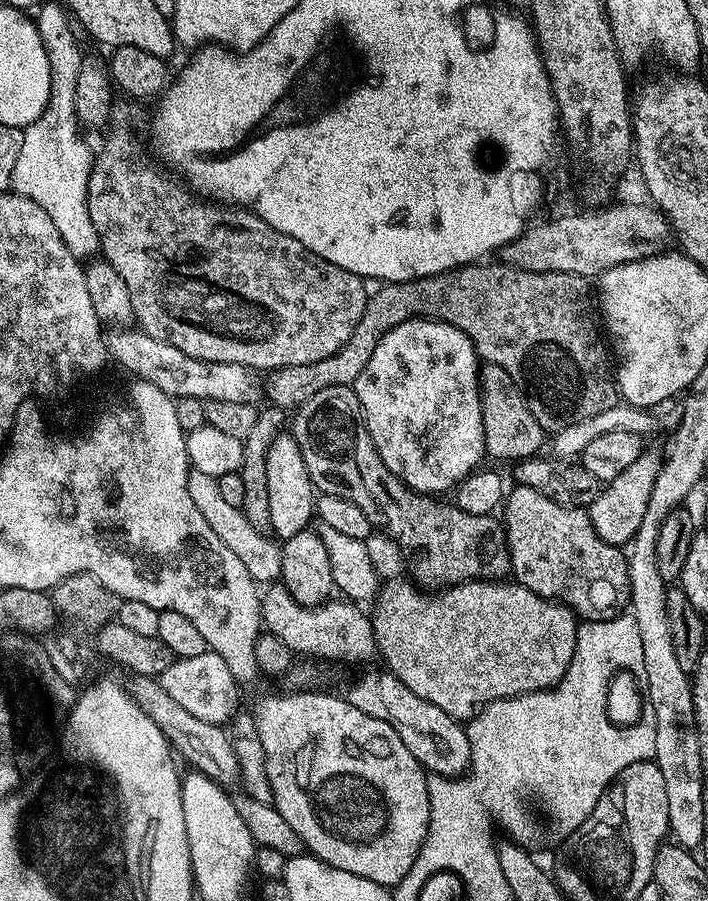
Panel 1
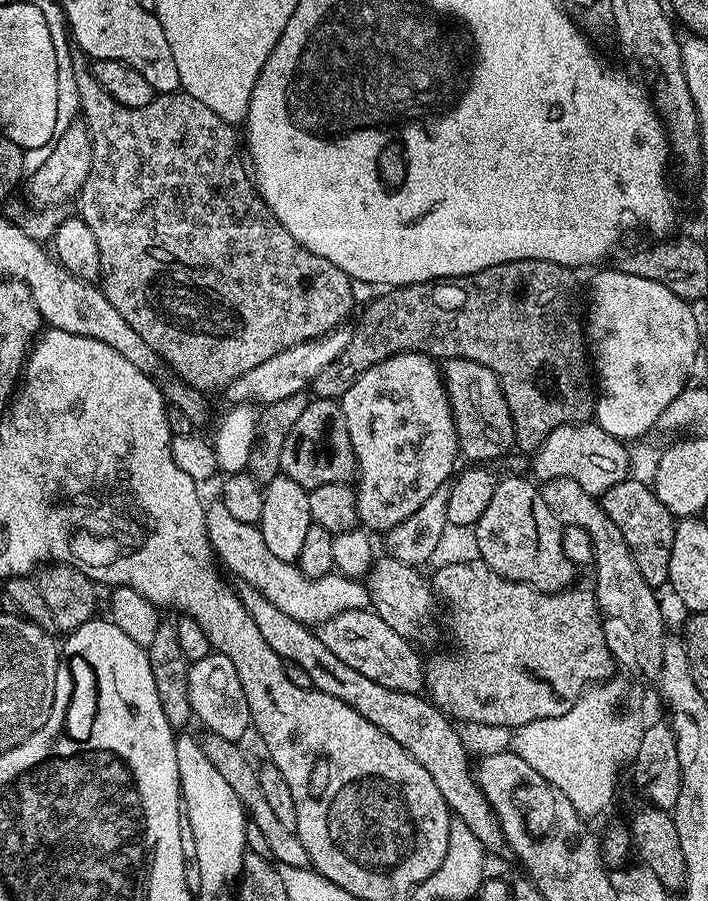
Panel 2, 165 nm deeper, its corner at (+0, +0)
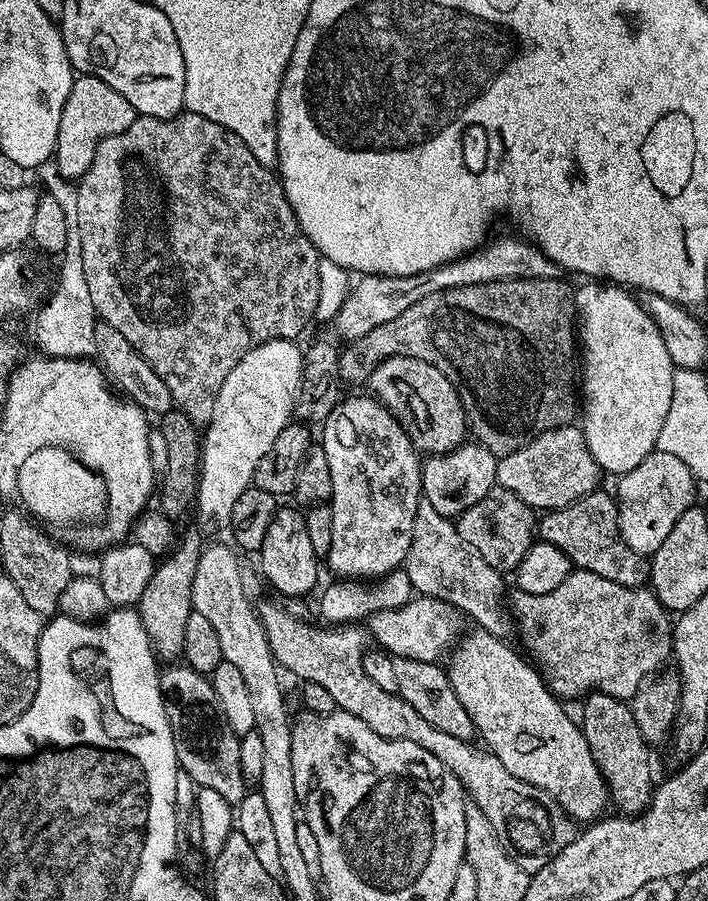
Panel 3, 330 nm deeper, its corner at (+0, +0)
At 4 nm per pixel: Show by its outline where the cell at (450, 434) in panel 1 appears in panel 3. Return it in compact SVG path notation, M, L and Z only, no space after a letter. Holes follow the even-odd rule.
M371 395L352 396L341 399L339 404L334 406L334 410L330 410L330 414L323 417L324 424L324 441L322 447L326 454L326 463L330 465L330 478L334 481L334 490L332 491L332 513L334 514L334 526L330 534L330 550L326 557L328 568L333 572L333 577L347 578L349 581L368 582L373 578L381 578L403 565L404 560L408 556L410 550L410 542L412 541L412 531L414 530L414 518L416 511L422 499L422 489L420 486L420 469L422 467L422 456L418 451L412 439L405 434L404 428L396 421L395 416L380 403L379 400Z

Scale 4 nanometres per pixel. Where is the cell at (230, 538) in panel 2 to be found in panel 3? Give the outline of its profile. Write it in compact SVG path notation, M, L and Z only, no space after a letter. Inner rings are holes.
M417 595L408 604L396 609L382 609L367 617L366 627L371 639L376 640L381 649L393 656L410 658L418 662L440 664L454 647L452 635L456 632L456 623L462 620L461 613L454 606L438 598Z

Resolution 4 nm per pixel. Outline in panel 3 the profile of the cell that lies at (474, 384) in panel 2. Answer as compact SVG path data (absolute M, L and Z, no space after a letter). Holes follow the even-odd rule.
M409 356L386 358L372 371L366 388L395 416L421 453L453 452L469 439L468 416L456 393L456 385L438 370L438 366L430 366L430 362Z

